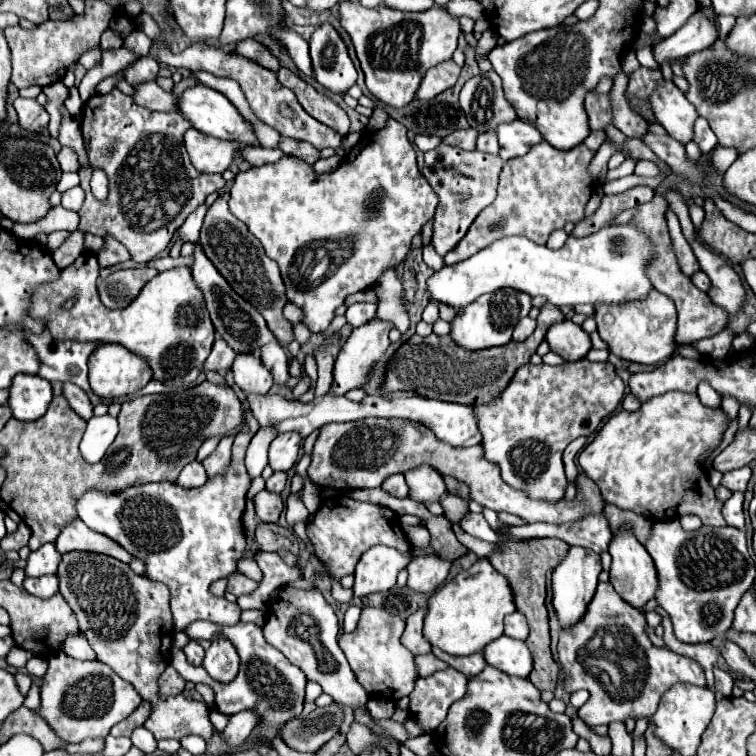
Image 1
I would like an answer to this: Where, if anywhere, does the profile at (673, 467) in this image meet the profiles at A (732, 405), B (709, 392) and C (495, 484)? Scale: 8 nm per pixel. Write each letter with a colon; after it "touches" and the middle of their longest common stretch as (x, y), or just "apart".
A: touches (725, 413)
B: touches (705, 404)
C: touches (596, 485)

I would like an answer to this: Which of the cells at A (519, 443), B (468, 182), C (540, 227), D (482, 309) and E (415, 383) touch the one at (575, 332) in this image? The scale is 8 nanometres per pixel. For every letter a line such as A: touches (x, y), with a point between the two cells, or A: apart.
A: touches (576, 360)
B: apart
C: apart
D: apart
E: touches (550, 326)

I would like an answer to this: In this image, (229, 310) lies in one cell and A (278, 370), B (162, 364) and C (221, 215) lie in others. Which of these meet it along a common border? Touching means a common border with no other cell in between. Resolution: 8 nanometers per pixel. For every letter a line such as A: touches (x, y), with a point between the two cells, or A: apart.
A: touches (266, 342)
B: touches (203, 300)
C: touches (235, 291)

